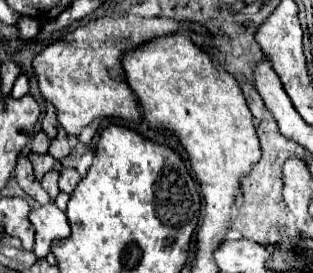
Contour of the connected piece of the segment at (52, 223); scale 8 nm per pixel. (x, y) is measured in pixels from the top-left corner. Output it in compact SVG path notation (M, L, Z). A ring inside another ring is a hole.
M52 202L46 206L40 206L38 210L30 212L30 222L36 230L36 244L34 254L42 256L50 252L50 244L56 238L70 236L70 224L66 214Z

